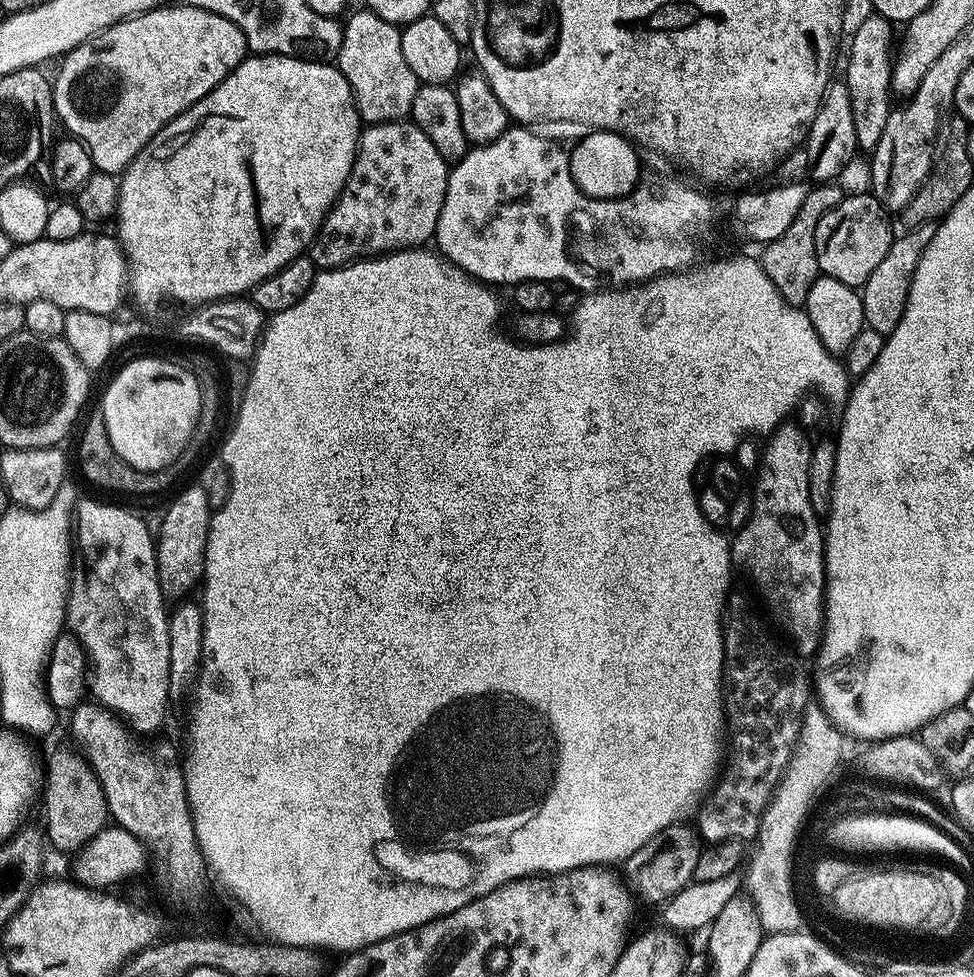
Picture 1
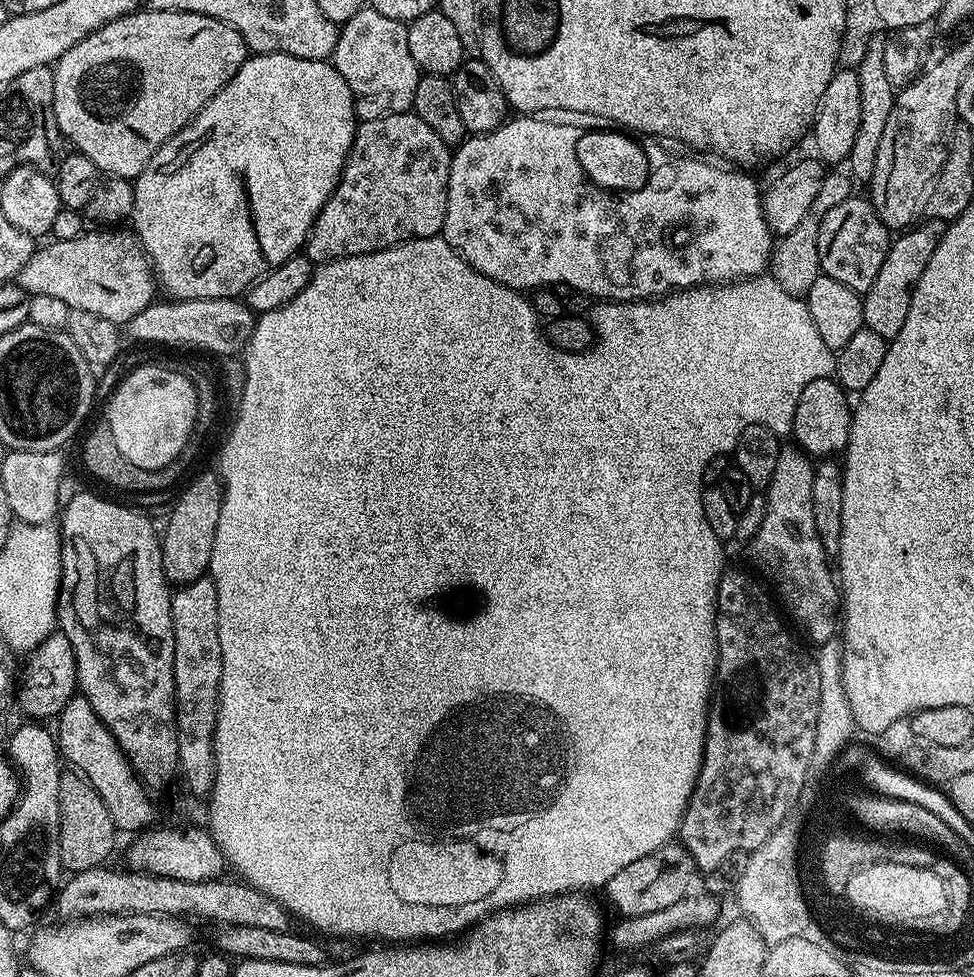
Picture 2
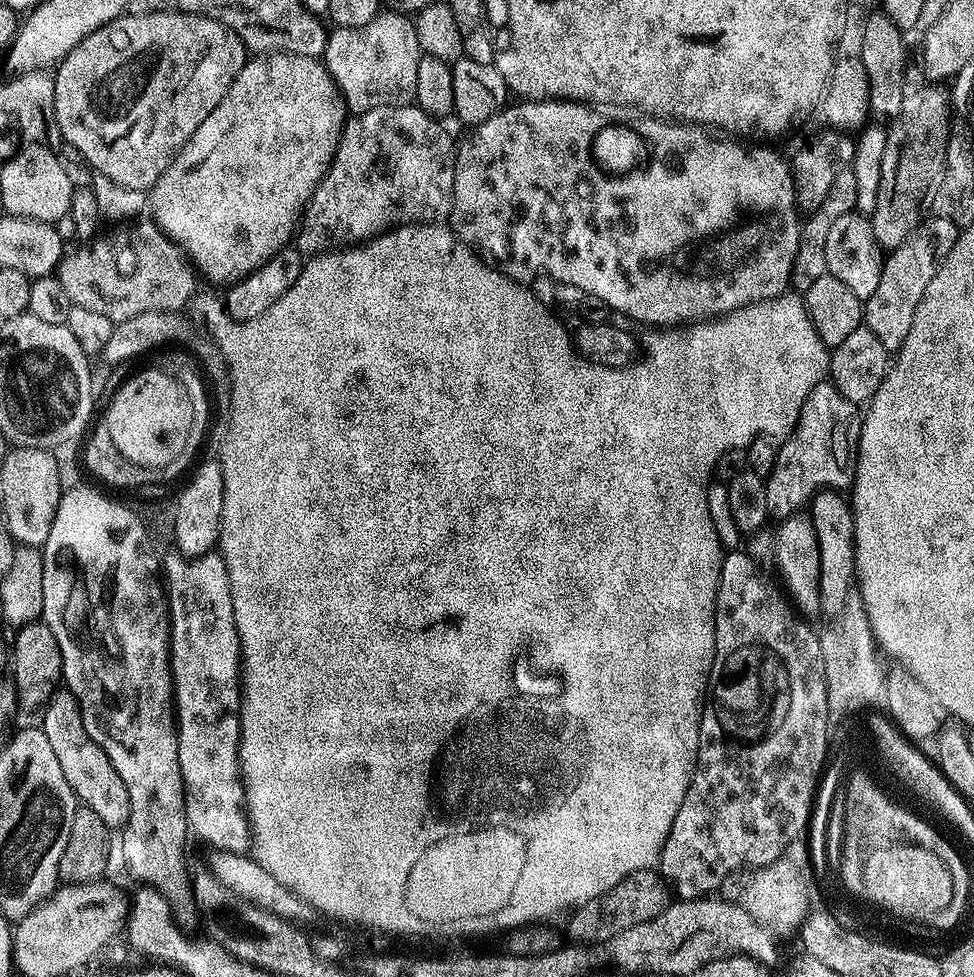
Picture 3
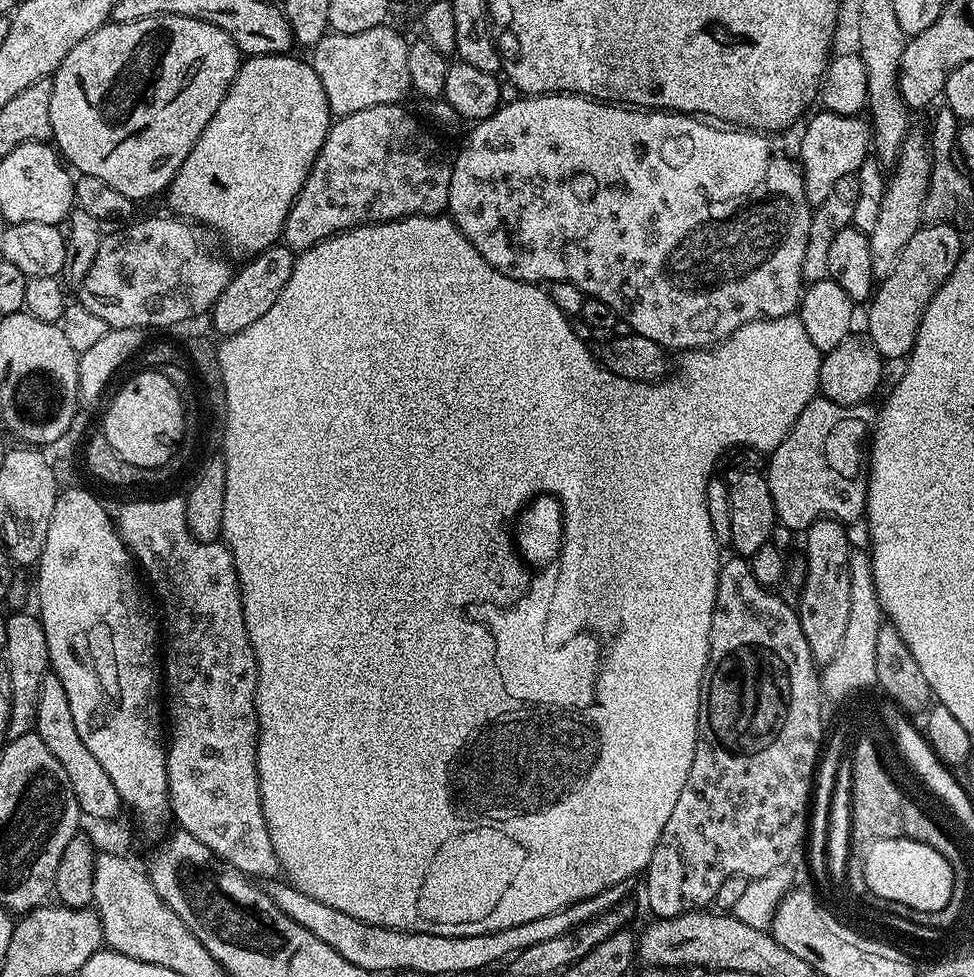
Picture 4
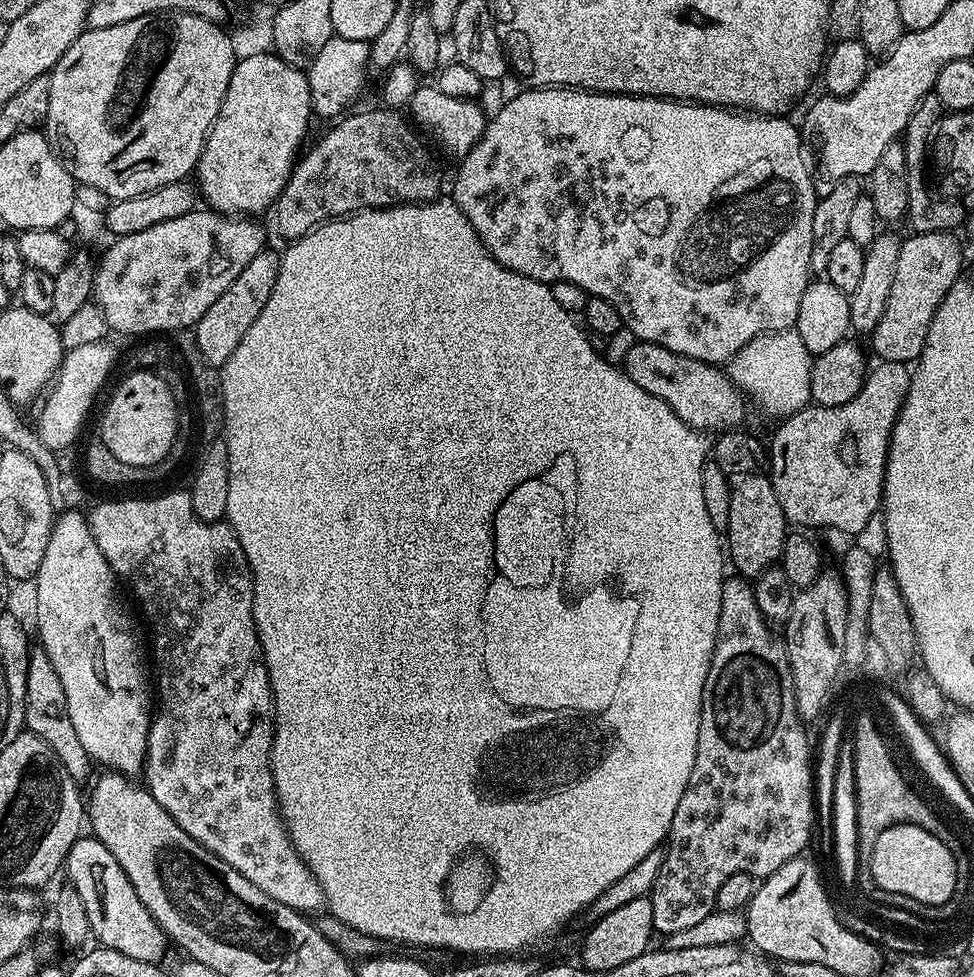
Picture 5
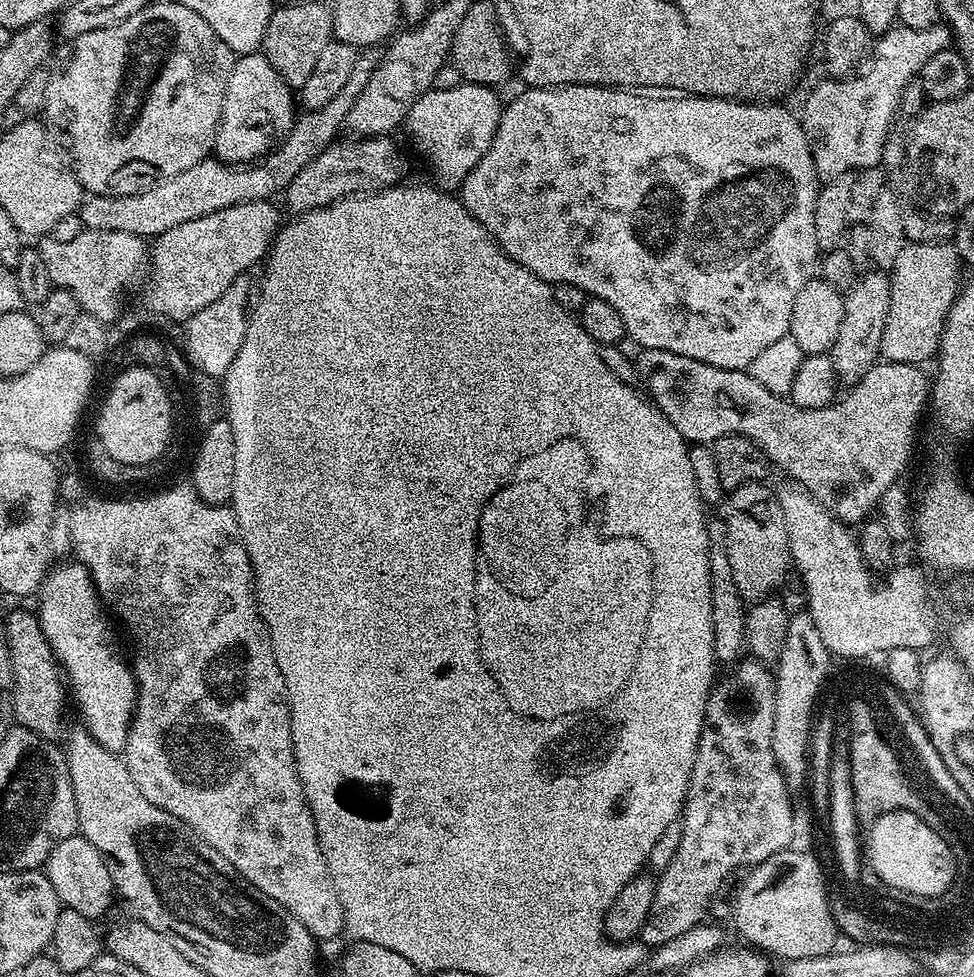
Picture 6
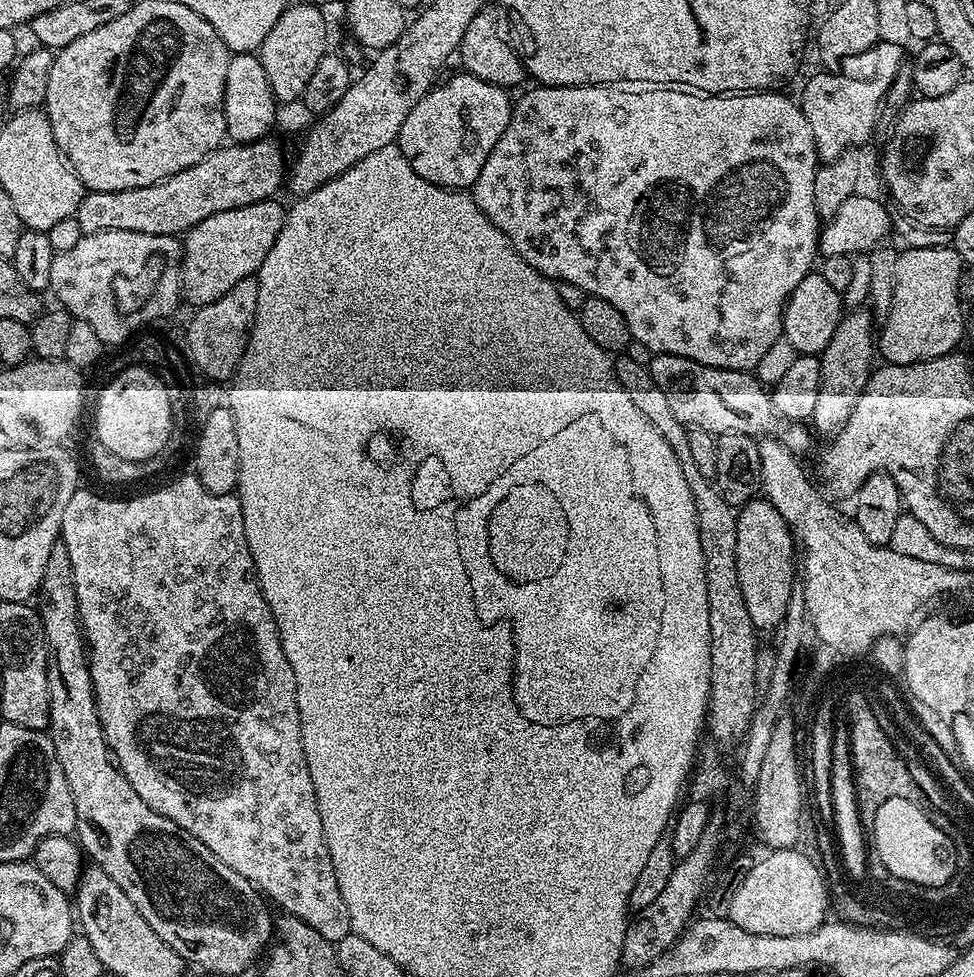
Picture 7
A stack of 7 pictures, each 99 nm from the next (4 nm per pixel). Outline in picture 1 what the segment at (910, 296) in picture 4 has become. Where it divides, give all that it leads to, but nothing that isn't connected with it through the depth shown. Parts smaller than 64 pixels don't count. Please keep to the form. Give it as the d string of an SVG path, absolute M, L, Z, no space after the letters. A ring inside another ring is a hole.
M935 223L919 224L917 228L908 228L901 236L899 233L893 239L890 250L886 250L886 258L882 258L874 274L870 274L870 278L862 286L865 325L878 330L878 334L882 334L885 338L896 329L898 322L902 322L914 270L918 270L918 258L922 258L926 246L930 246L930 238L934 238L935 233Z

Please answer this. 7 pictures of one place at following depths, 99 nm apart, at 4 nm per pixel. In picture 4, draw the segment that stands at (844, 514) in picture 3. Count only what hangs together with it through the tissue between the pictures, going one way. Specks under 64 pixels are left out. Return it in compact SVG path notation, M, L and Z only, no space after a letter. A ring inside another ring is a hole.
M825 518L815 520L812 525L803 533L804 556L808 559L808 569L804 572L804 589L800 592L800 625L802 634L806 634L806 642L810 642L812 657L816 659L817 665L825 666L838 653L842 645L842 636L846 631L846 622L849 621L850 609L850 556L853 552L853 545L848 545L849 529L841 524L839 520Z

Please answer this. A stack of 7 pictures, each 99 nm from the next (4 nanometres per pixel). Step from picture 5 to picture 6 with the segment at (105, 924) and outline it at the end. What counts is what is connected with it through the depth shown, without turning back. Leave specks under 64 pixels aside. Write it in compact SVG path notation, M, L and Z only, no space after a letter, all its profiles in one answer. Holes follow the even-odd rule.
M77 834L59 840L54 850L50 850L42 871L50 886L54 886L56 897L60 899L63 907L78 910L78 914L93 922L99 921L99 916L107 914L108 907L112 904L112 896L114 900L110 870L106 866L104 855L94 850L94 846L90 846L85 836Z

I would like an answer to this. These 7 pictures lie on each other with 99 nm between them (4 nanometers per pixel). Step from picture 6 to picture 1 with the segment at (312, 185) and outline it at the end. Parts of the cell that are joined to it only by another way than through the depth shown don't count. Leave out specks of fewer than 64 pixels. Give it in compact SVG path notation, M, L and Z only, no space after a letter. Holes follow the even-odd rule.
M393 122L391 124L370 124L367 125L360 133L360 146L356 149L356 161L350 170L348 180L340 192L340 198L333 204L327 216L324 217L324 223L320 226L320 231L316 233L315 240L310 245L310 255L317 269L327 270L330 268L344 268L348 264L354 264L357 260L367 260L377 256L386 256L390 252L403 252L405 250L416 250L433 239L438 226L438 214L442 214L442 202L446 198L446 186L448 185L448 173L450 171L449 161L434 150L434 142L422 134L418 125L411 122Z

